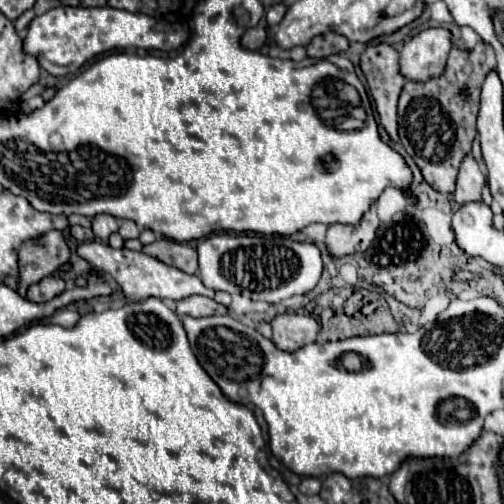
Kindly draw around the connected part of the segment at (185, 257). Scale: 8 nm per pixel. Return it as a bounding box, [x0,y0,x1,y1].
[143,238,197,274]

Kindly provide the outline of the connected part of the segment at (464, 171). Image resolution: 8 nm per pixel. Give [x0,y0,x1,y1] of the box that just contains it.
[455,154,485,204]

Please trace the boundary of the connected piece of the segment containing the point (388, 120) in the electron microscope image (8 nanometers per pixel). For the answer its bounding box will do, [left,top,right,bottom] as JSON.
[361,42,405,140]

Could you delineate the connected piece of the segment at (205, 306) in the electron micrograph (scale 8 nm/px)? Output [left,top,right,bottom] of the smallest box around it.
[177,296,227,316]

